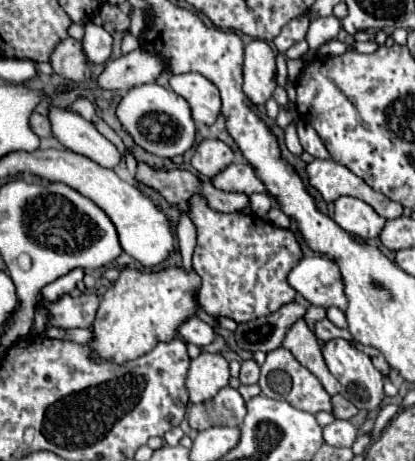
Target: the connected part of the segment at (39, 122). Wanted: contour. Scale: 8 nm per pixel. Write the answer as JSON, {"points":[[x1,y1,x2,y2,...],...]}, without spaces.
{"points":[[33,113,33,115,31,115,31,129,33,129,41,139,53,137,53,131,51,131,51,125,49,125,49,119,41,117,39,113]]}

